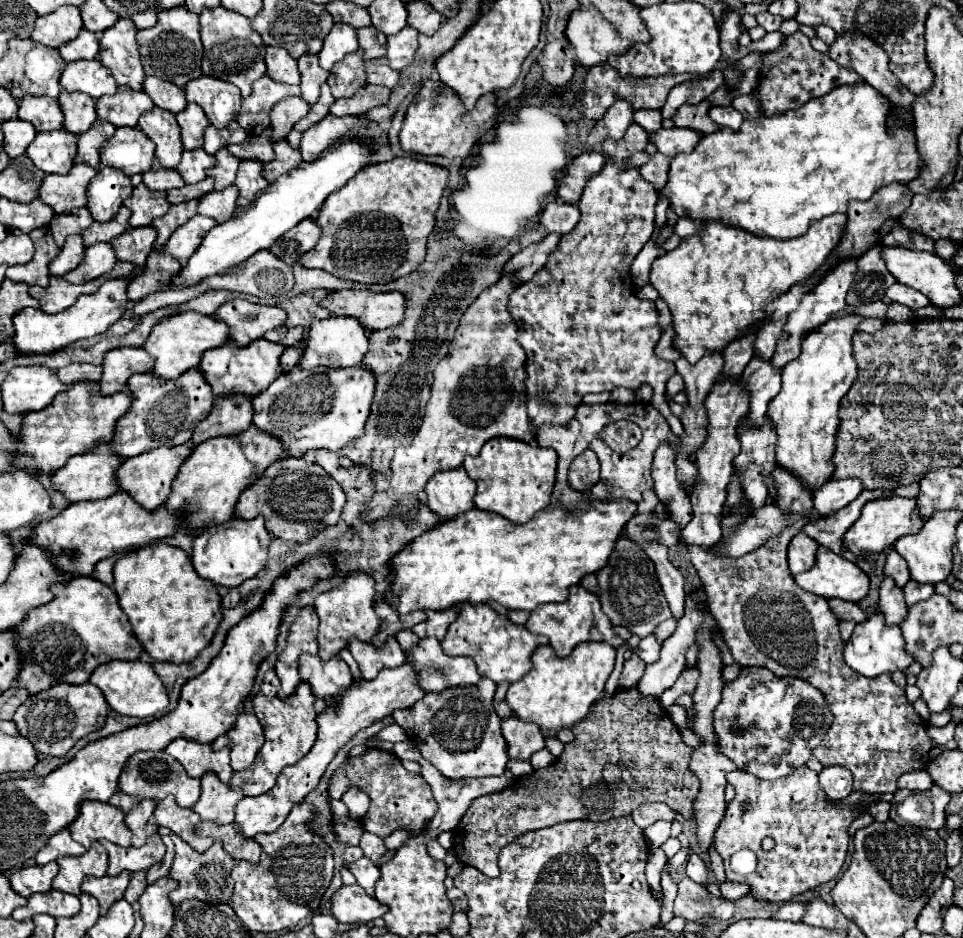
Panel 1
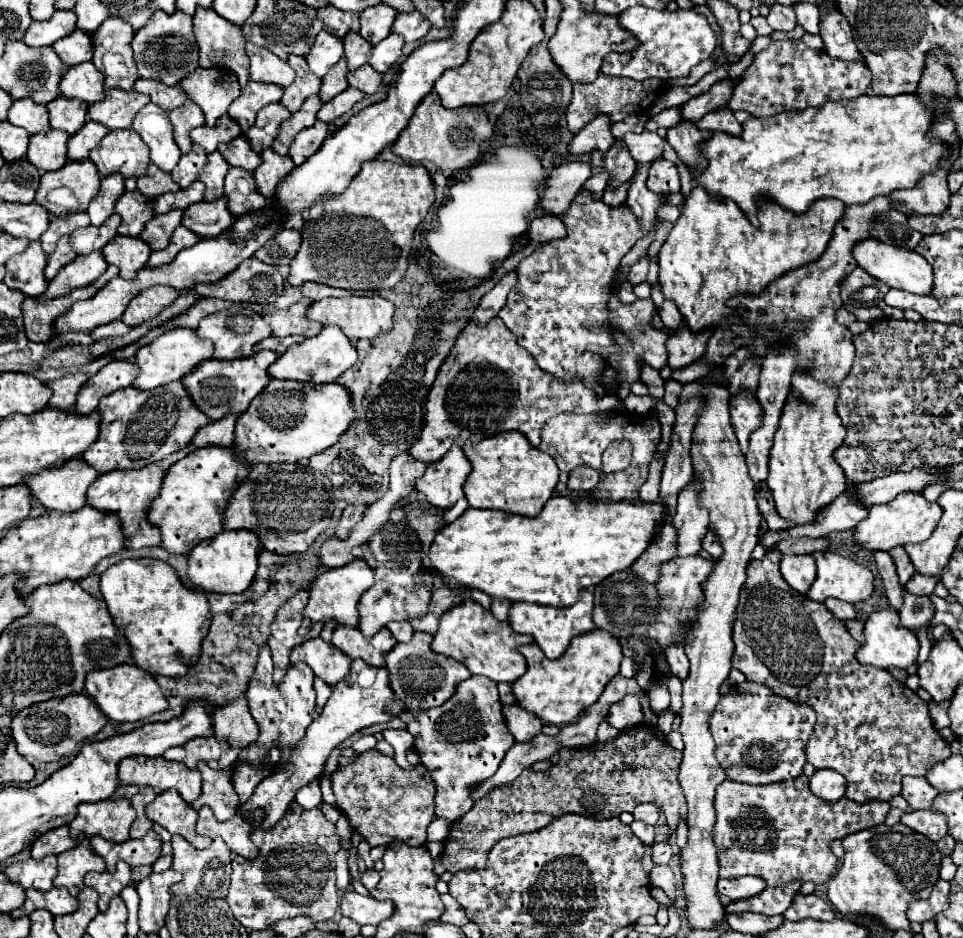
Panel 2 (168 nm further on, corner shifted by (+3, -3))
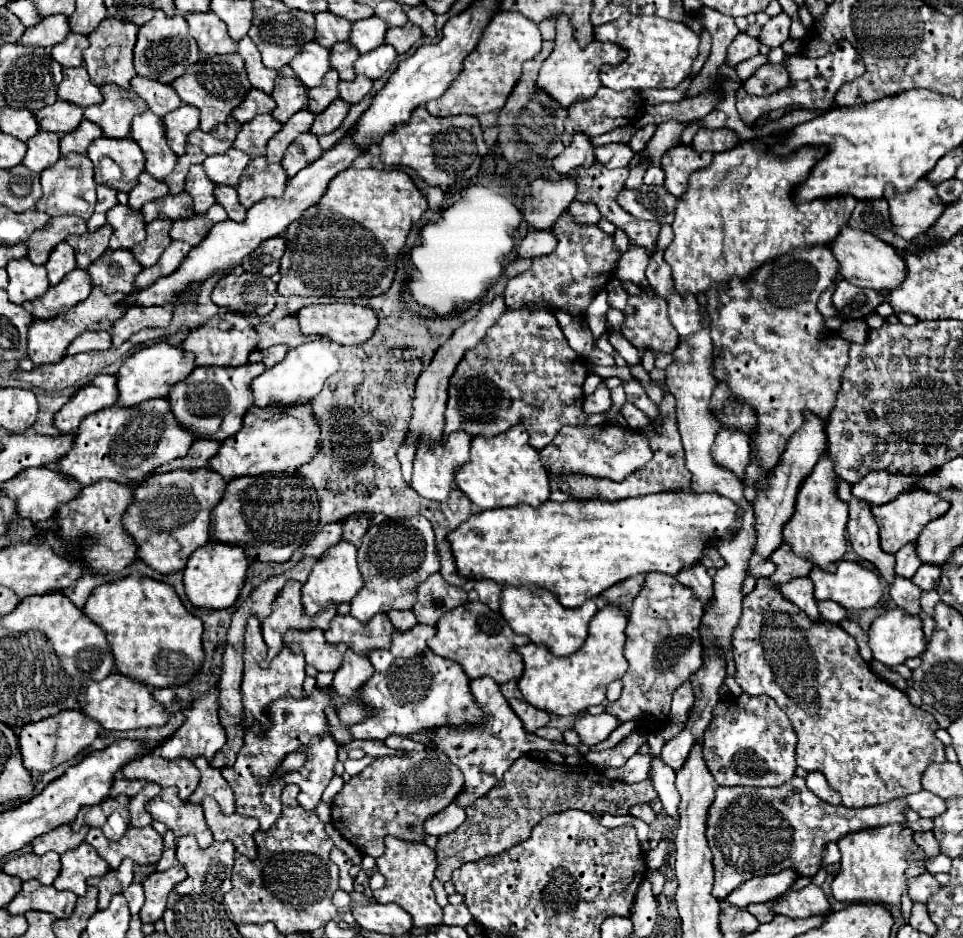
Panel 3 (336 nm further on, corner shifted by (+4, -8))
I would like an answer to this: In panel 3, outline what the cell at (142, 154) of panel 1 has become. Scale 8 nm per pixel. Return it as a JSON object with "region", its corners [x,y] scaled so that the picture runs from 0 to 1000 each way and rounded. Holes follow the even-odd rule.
{"region":[[[106,145],[91,156],[89,164],[98,175],[98,192],[123,205],[135,205],[150,181],[150,164],[137,147]]]}

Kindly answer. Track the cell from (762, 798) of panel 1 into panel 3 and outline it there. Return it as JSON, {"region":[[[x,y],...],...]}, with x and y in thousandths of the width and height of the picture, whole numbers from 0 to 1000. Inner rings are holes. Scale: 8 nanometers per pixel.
{"region":[[[825,827],[816,836],[808,840],[779,840],[779,838],[746,838],[744,851],[735,861],[733,872],[733,893],[739,906],[739,921],[741,921],[741,949],[739,955],[752,962],[752,957],[762,951],[768,942],[779,938],[781,934],[793,934],[802,930],[810,930],[812,925],[827,925],[831,934],[845,934],[852,928],[854,908],[860,898],[868,898],[883,887],[891,887],[895,883],[906,883],[912,878],[924,876],[941,876],[943,866],[941,851],[924,853],[922,857],[910,857],[906,861],[876,861],[864,859],[852,851],[847,851],[839,840],[835,829]]]}

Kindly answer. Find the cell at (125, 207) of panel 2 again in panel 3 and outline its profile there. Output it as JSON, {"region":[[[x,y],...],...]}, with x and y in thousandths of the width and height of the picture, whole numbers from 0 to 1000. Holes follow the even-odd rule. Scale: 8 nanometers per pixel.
{"region":[[[120,217],[112,226],[112,239],[118,243],[118,249],[114,254],[116,267],[135,267],[152,252],[152,239],[147,235],[147,228],[127,217]]]}

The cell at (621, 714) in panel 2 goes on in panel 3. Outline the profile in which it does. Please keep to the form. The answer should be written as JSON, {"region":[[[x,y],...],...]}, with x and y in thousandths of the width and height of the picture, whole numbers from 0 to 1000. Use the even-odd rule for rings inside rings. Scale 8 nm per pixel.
{"region":[[[604,761],[598,765],[596,770],[596,780],[600,783],[602,791],[609,795],[619,795],[625,789],[629,789],[633,785],[636,778],[642,776],[642,768],[636,761],[623,761],[623,763],[615,763],[615,761]]]}

